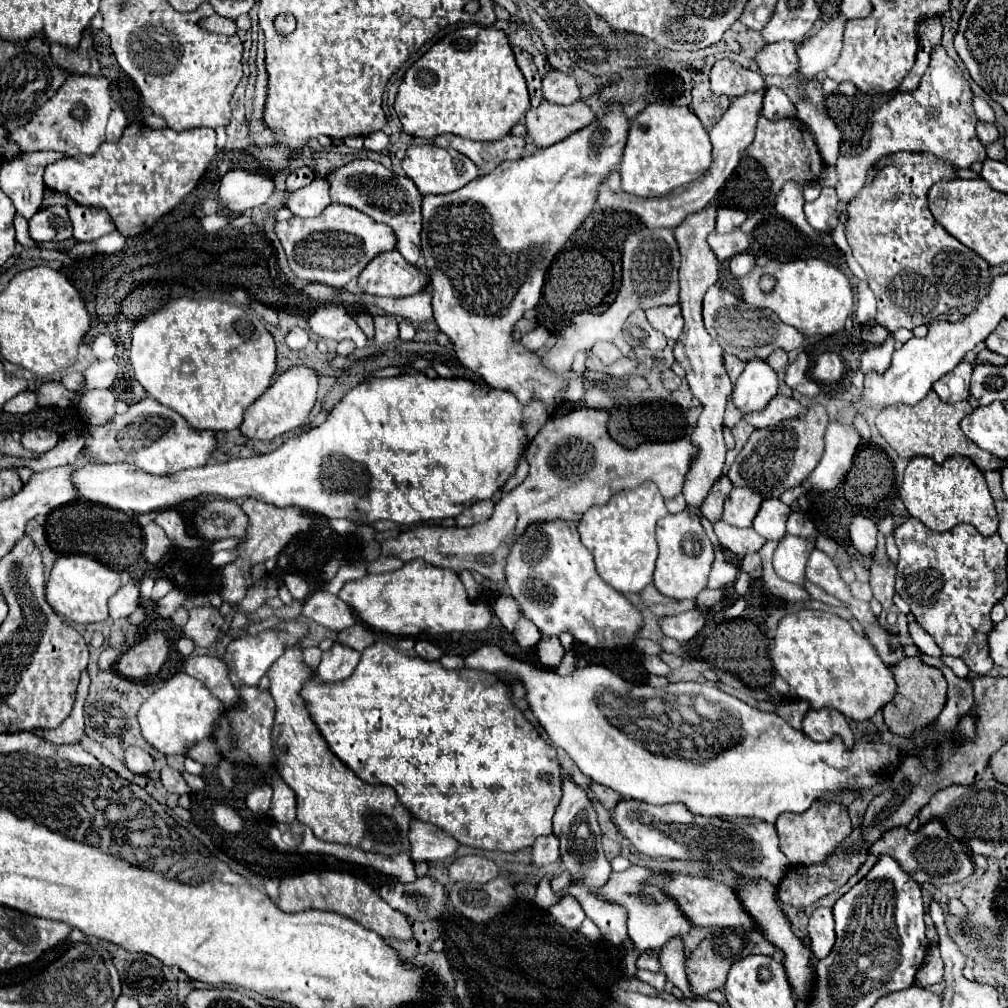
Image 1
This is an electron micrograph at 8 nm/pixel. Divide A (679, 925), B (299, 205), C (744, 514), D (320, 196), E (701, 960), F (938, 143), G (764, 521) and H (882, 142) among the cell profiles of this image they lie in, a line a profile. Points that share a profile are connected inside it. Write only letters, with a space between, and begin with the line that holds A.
A
B D
C
E
F H
G

